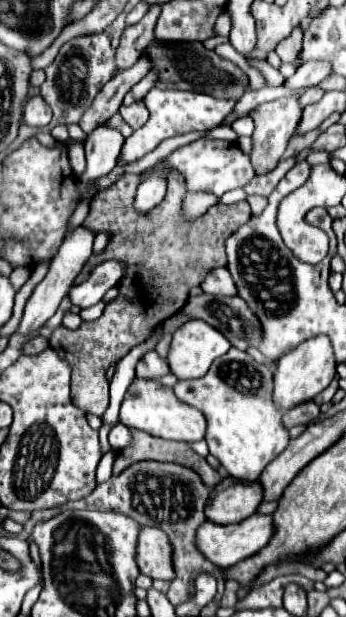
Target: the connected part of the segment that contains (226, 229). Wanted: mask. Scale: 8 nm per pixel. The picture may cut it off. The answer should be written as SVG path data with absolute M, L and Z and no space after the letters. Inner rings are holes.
M176 171L170 173L166 197L152 209L152 219L140 219L136 211L132 211L132 199L140 177L134 173L124 173L114 185L94 195L88 217L82 223L82 227L90 229L94 235L112 233L112 239L100 255L92 255L88 259L74 283L84 281L92 267L104 259L124 259L126 275L120 281L120 291L136 299L136 303L128 303L120 295L116 301L106 304L100 319L82 321L76 331L58 327L49 339L53 349L69 352L72 361L72 403L84 413L104 415L108 409L106 369L120 361L134 345L140 345L158 323L180 311L186 303L190 287L200 285L212 267L226 265L224 239L250 219L250 205L214 205L204 217L196 219L196 223L186 223L184 229L184 225L178 225L184 179ZM138 299L144 299L144 303L138 303Z

